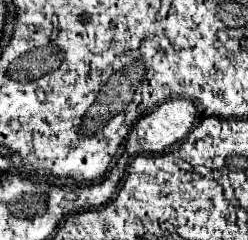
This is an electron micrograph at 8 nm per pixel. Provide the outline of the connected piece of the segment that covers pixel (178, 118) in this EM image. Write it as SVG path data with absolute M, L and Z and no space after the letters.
M170 99L142 117L126 137L126 153L162 153L189 134L196 105L188 99Z

